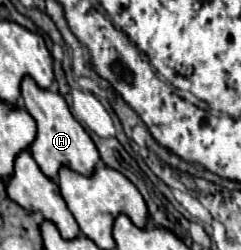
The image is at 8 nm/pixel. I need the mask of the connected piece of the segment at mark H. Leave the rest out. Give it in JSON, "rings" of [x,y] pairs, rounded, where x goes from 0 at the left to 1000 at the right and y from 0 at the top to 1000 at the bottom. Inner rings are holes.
{"rings":[[[129,308],[95,316],[87,388],[95,388],[112,452],[154,492],[154,548],[145,548],[145,564],[129,580],[129,620],[154,644],[154,660],[170,668],[170,684],[203,716],[237,716],[245,676],[253,668],[286,668],[295,684],[369,708],[394,684],[394,668],[411,660],[411,604],[386,580],[386,564],[361,540],[361,524],[303,476],[270,396],[245,372],[187,364],[187,356],[154,348]]]}

